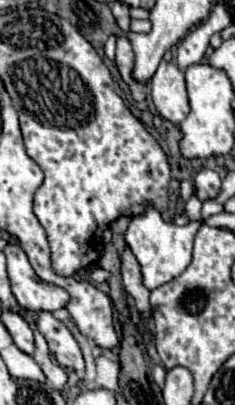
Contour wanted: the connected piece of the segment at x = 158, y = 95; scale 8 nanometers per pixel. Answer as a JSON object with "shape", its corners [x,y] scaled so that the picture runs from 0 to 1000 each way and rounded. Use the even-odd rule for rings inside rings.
{"shape":[[[681,153],[664,183],[638,198],[638,217],[681,286],[732,306],[766,306],[800,281],[800,237],[783,183],[757,173],[757,163],[732,153]]]}

